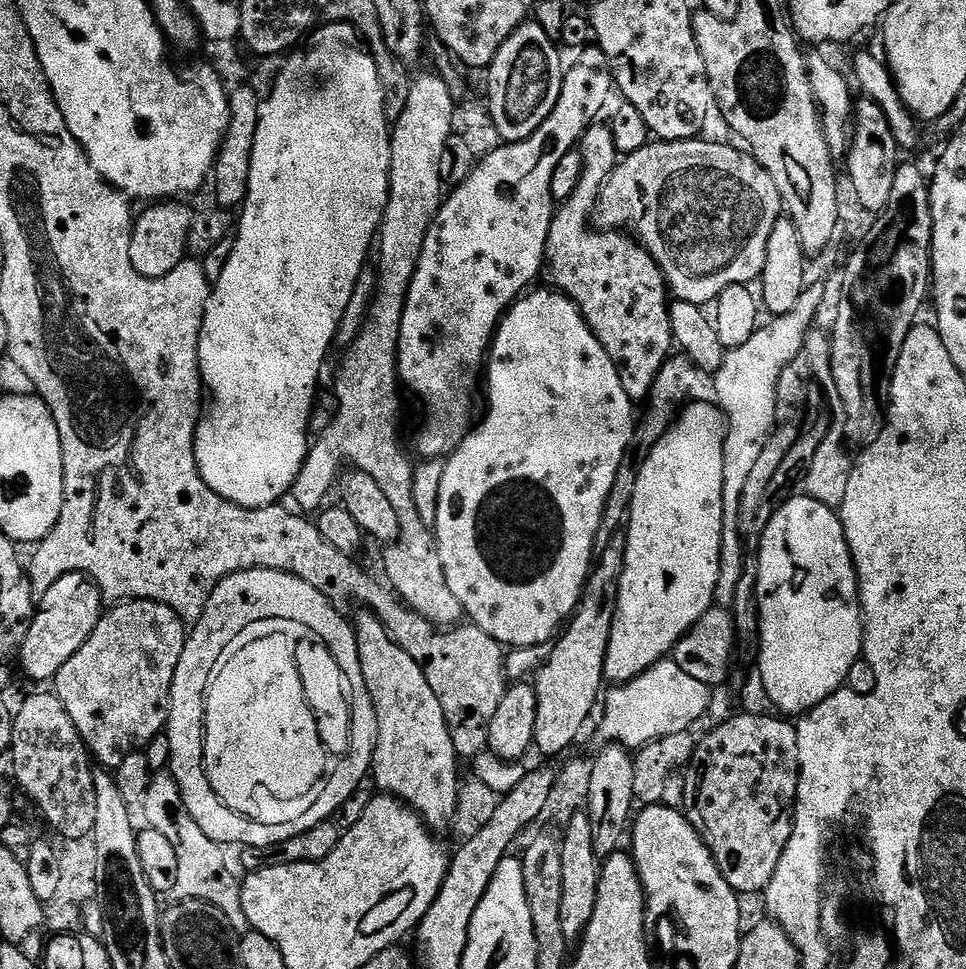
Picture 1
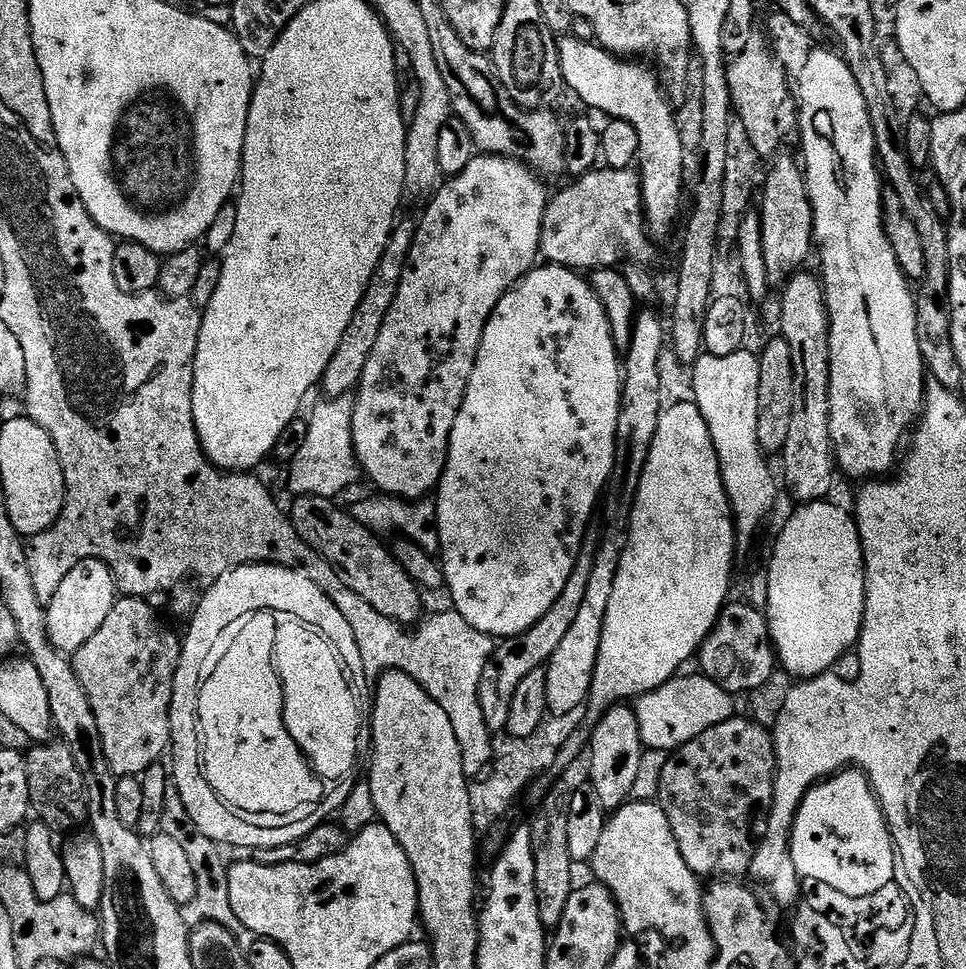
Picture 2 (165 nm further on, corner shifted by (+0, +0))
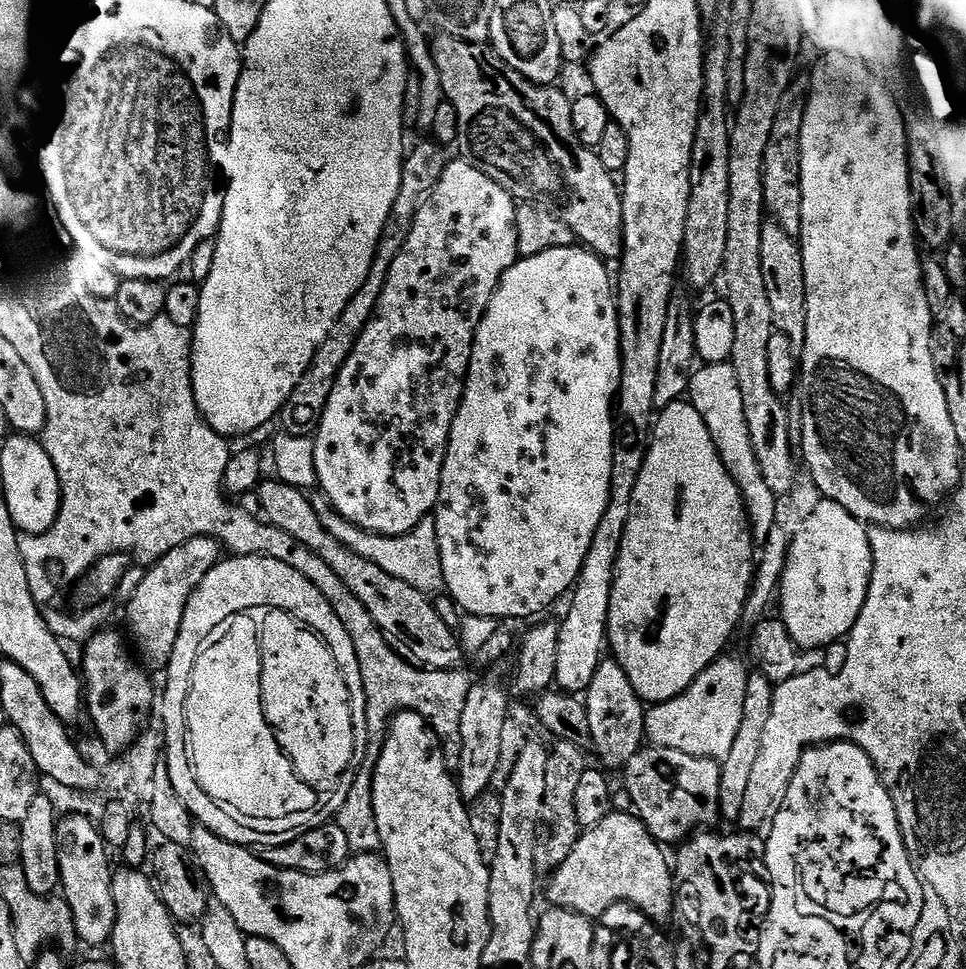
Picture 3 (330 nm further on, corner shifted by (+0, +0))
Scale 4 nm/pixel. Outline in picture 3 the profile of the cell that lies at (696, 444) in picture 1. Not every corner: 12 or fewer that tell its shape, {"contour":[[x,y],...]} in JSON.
{"contour":[[687,399],[655,417],[606,644],[641,700],[738,632],[757,561]]}

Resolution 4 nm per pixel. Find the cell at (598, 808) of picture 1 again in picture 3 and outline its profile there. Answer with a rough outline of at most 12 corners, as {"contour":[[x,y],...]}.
{"contour":[[615,658],[583,697],[590,744],[623,769],[645,743],[646,704]]}

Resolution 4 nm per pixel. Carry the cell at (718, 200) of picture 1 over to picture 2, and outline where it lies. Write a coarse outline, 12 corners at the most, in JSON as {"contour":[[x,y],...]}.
{"contour":[[591,170],[549,199],[540,256],[651,258],[639,175]]}

